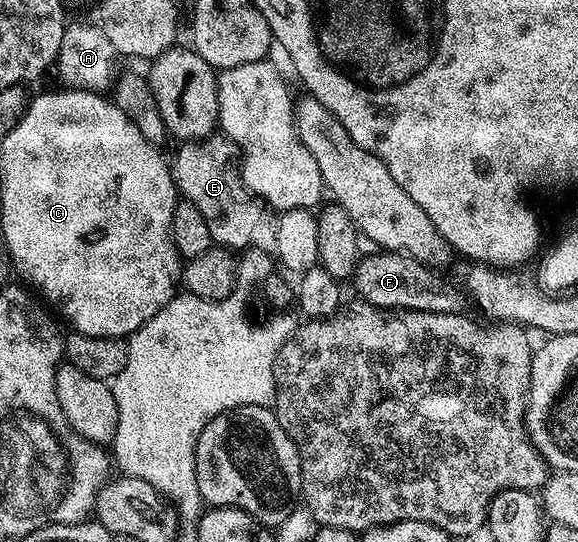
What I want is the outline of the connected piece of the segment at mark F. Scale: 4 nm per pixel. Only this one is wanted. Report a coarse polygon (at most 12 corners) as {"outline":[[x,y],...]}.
{"outline":[[400,253],[365,254],[361,300],[384,309],[465,314],[469,294]]}

